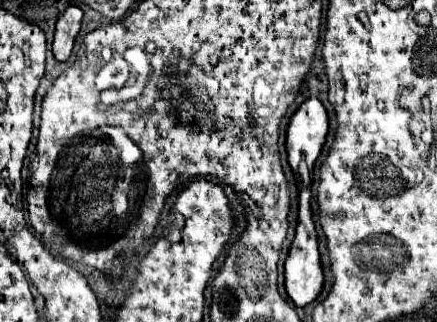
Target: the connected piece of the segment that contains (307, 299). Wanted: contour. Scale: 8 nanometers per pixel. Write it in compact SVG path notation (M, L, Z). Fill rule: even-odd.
M301 192L299 196L299 224L297 224L297 234L291 244L289 256L285 260L285 288L289 298L295 302L295 306L307 306L317 300L325 284L325 274L321 268L321 254L319 254L319 242L317 242L317 230L311 214L311 202L309 202L309 192Z

